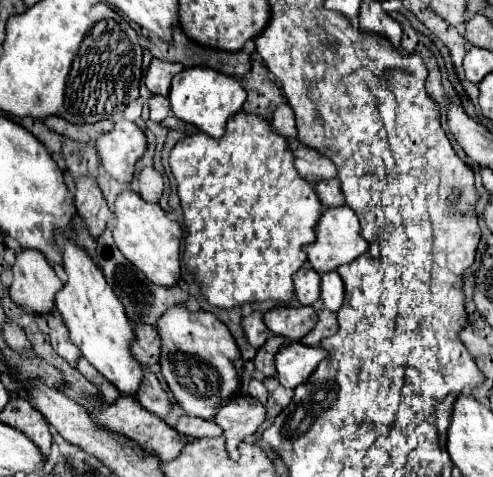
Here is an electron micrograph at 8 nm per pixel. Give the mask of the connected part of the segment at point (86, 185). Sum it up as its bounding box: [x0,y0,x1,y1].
[76,176,112,238]

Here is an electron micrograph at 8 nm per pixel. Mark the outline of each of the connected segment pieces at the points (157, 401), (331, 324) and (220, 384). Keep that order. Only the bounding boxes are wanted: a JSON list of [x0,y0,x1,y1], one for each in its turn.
[[136,368,172,418],[300,310,338,346],[156,306,242,420]]

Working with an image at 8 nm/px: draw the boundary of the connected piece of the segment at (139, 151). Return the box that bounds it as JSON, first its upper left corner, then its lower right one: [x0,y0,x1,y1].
[96,120,146,182]

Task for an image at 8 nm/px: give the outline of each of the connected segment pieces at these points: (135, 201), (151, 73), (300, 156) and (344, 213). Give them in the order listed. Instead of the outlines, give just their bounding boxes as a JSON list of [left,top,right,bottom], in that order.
[[114,192,182,286],[146,58,184,96],[288,138,338,184],[304,206,366,274]]

